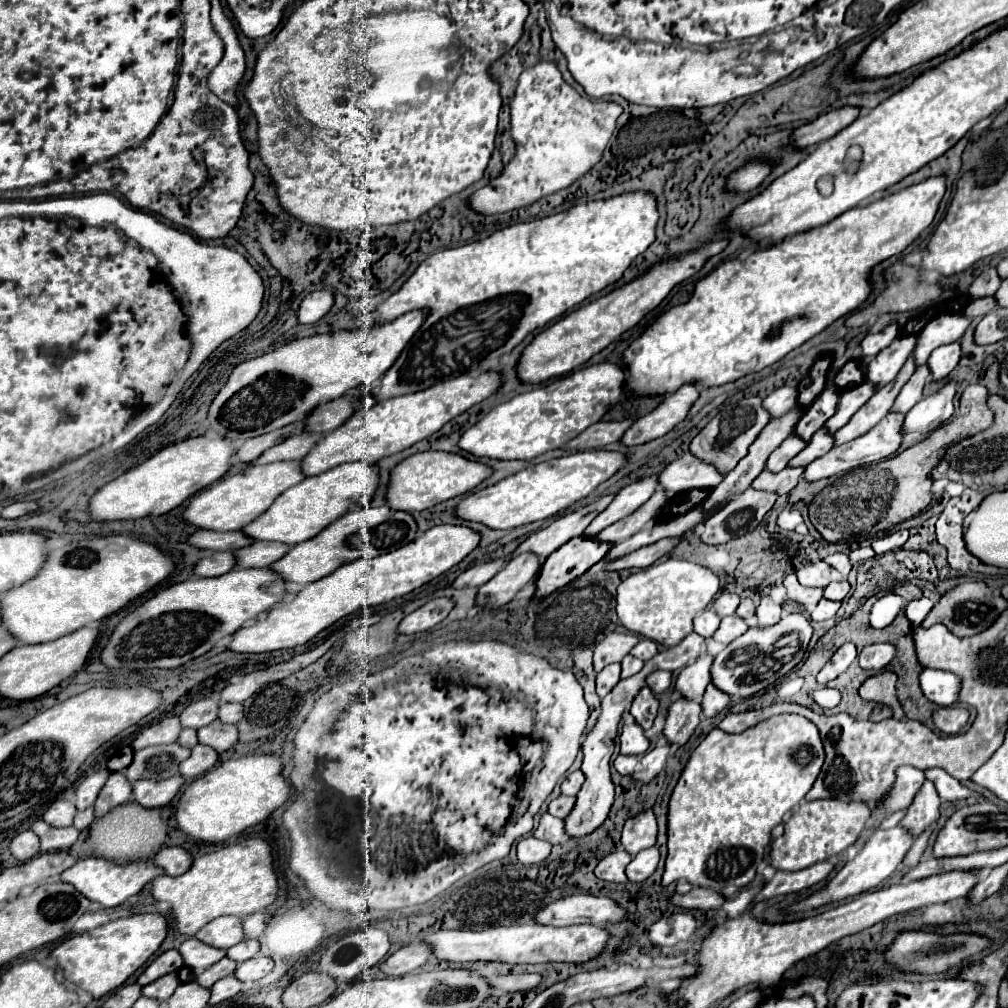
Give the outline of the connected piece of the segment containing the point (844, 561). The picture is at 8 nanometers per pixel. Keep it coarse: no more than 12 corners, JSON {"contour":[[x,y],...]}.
{"contour":[[844,553],[826,557],[834,569],[848,577],[852,565]]}

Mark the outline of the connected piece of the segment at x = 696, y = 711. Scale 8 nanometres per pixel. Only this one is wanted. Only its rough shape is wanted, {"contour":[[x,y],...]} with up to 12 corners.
{"contour":[[676,699],[668,709],[664,735],[684,745],[700,723],[698,701]]}

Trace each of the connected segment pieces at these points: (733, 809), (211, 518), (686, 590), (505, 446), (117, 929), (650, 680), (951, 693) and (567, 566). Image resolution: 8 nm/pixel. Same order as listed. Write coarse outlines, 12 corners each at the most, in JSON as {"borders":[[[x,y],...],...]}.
{"borders":[[[816,725],[712,729],[668,801],[662,887],[742,889],[824,763]],[[298,461],[248,465],[196,493],[182,519],[238,531],[300,483]],[[664,559],[618,585],[620,623],[664,649],[718,593],[696,563]],[[578,369],[494,407],[458,447],[530,461],[602,419],[624,369]],[[132,915],[50,953],[100,999],[158,951],[166,919]],[[654,671],[646,677],[646,685],[654,695],[670,687],[670,671]],[[924,667],[920,689],[936,705],[958,701],[960,679]],[[582,535],[544,561],[536,597],[586,573],[612,545]]]}

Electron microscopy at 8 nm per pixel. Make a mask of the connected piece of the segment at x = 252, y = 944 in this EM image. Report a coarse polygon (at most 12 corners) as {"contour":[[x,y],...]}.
{"contour":[[256,939],[240,941],[230,947],[228,957],[236,963],[258,955]]}

